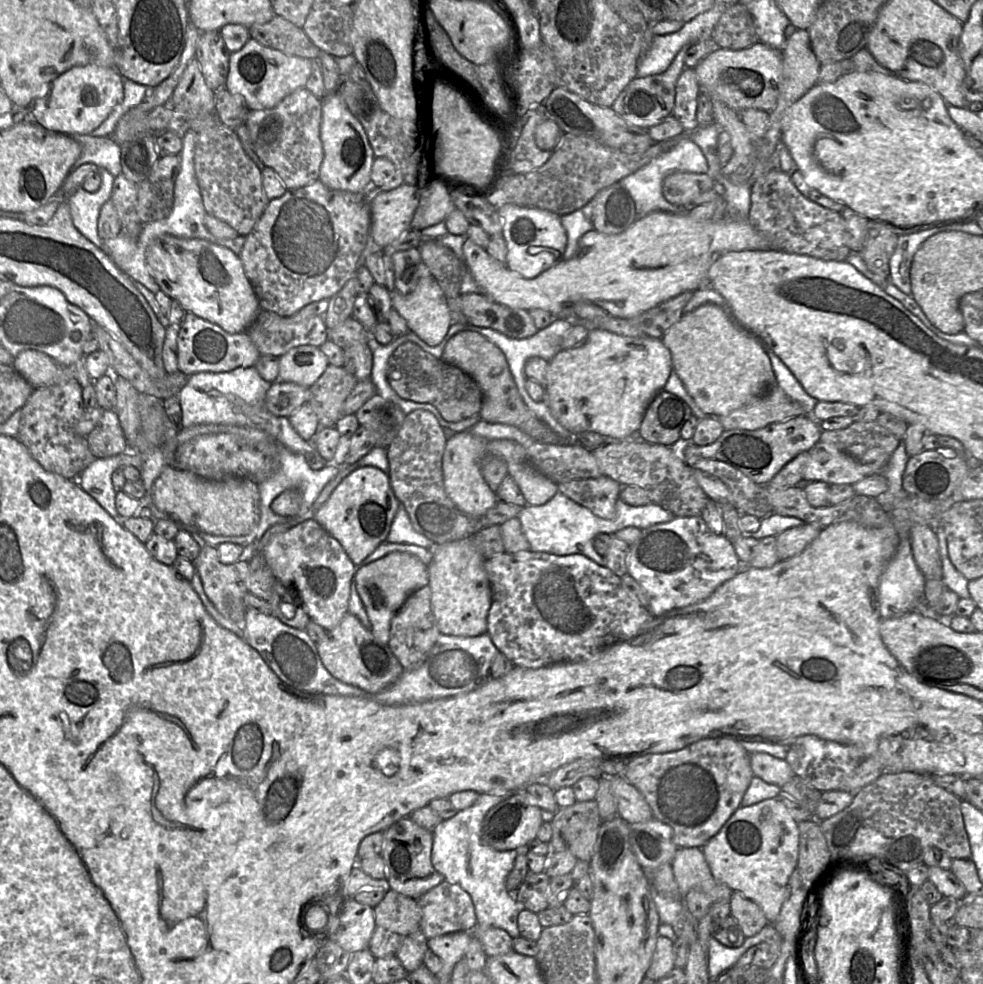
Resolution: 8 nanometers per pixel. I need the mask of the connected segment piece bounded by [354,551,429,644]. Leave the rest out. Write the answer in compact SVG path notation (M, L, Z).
M394 551L359 566L354 574L354 583L371 623L372 634L379 642L387 644L394 615L412 593L428 585L428 565L413 554Z

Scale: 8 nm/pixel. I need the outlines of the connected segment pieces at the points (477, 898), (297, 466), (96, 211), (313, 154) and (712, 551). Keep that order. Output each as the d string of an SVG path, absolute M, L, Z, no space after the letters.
M506 791L503 795L493 795L489 793L480 794L477 801L469 808L458 811L453 817L442 820L433 830L433 842L431 851L431 862L435 870L440 873L445 880L458 884L471 897L477 920L477 928L497 927L505 930L512 938L520 936L517 927L517 917L524 909L515 900L512 893L506 888L506 878L514 869L514 862L517 856L516 850L497 851L481 839L482 822L486 813L495 805L510 797L514 791Z
M277 443L277 466L274 471L262 482L257 483L260 495L260 517L255 528L244 536L215 536L197 530L196 534L204 541L205 544L217 547L222 543L235 543L246 547L257 543L265 533L265 531L275 524L286 523L293 517L284 517L276 514L271 509L272 501L283 491L288 489L297 490L302 496L302 503L297 516L311 512L314 501L318 498L323 487L338 473L338 465L328 462L325 467L320 470L311 469L303 454L295 453L287 449L280 443Z
M100 169L101 185L96 192L79 188L68 198L70 214L75 228L91 243L103 250L104 241L97 232L97 223L102 206L110 199L115 177Z
M306 88L286 96L269 109L249 110L245 125L249 129L253 150L264 164L272 168L287 190L304 187L319 178L323 161L320 140L321 100Z
M701 515L674 516L669 522L654 524L642 529L640 537L630 545L626 563L628 573L645 590L648 610L654 617L707 599L719 586L736 576L742 565L732 542L723 534L717 535L711 532Z

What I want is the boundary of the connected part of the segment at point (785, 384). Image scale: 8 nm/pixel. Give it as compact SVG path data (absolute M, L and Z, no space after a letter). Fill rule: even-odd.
M765 347L765 350L770 358L775 373L776 384L782 388L788 397L802 405L806 415L810 415L818 401L805 391L790 369L773 351L768 347Z

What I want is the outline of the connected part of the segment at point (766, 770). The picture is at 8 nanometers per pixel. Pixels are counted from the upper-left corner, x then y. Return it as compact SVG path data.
M765 752L751 753L750 764L754 776L780 788L795 776L785 759L778 759Z

